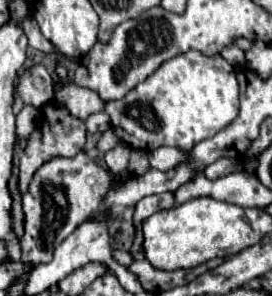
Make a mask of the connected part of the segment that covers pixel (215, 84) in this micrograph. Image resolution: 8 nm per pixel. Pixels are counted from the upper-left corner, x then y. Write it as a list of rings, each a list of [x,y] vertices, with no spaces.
[[[187,51],[165,61],[123,99],[107,101],[105,111],[111,117],[115,135],[133,149],[153,151],[161,145],[173,145],[189,151],[199,141],[217,135],[237,117],[239,83],[233,65],[221,55],[205,57],[199,51]]]

